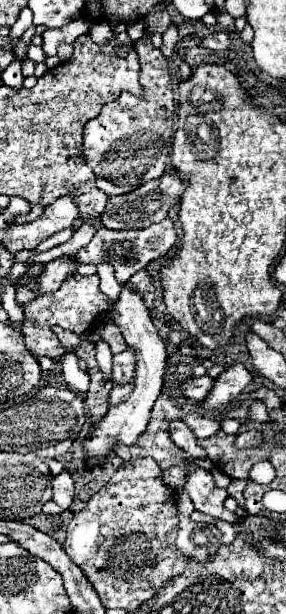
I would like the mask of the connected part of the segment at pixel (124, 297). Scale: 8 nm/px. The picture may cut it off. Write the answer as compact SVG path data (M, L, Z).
M123 285L123 291L119 295L119 301L115 305L115 325L121 329L129 349L135 353L135 373L133 381L135 387L131 395L117 403L109 405L107 415L95 423L95 427L87 433L83 441L83 453L85 453L85 469L93 469L103 465L103 459L109 455L115 455L115 445L135 445L139 435L147 429L147 423L151 419L151 409L161 393L163 377L165 377L165 363L167 363L167 351L163 339L157 335L157 329L149 317L149 311L143 305L143 297L135 291L131 291L127 285Z

